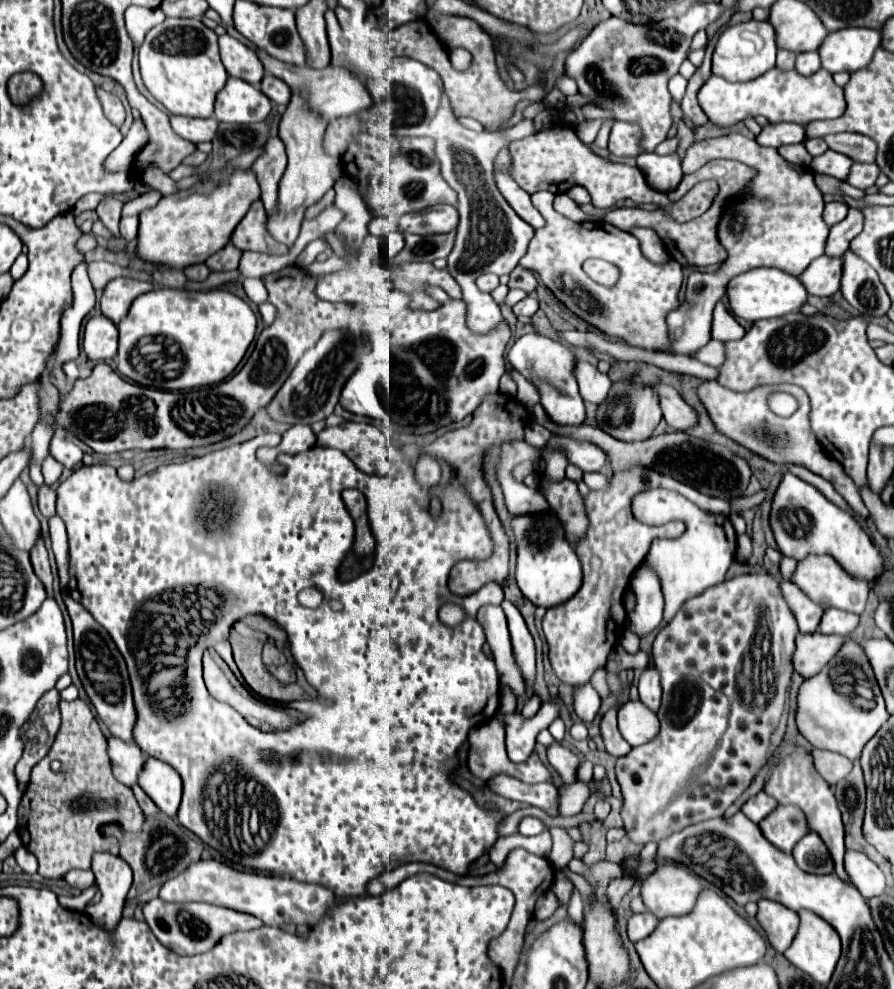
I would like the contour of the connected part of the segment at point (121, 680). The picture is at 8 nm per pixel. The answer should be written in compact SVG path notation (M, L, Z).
M72 597L64 599L68 615L74 625L74 649L76 649L76 671L84 685L88 699L92 701L98 717L110 729L110 733L126 743L132 743L132 729L136 725L136 707L132 699L132 687L126 671L126 663L114 645L112 637L104 631L104 627Z

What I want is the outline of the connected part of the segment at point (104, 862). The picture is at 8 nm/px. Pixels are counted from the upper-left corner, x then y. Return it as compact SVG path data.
M94 853L92 873L96 877L96 885L102 893L102 899L96 905L88 905L86 913L90 915L94 925L112 933L112 929L116 929L122 917L126 893L132 885L132 869L128 863L122 861L122 857L110 853Z

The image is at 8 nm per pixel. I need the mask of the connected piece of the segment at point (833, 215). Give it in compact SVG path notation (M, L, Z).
M832 201L832 203L828 203L828 205L824 207L824 221L826 221L828 227L832 227L832 225L840 223L840 221L846 217L846 213L848 213L846 203L842 203L842 201Z

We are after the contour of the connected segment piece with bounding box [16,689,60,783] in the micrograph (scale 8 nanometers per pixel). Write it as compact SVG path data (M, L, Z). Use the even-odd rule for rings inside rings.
M56 689L44 693L40 701L36 703L34 717L36 721L26 723L26 735L24 739L24 753L20 761L16 763L16 779L18 783L28 783L32 767L48 753L50 745L54 743L54 737L60 727L60 709L58 709L60 695Z

